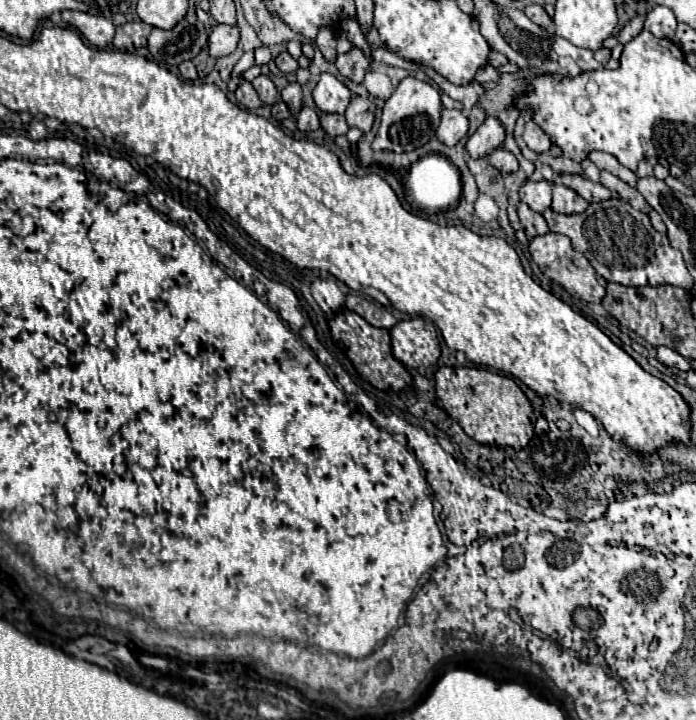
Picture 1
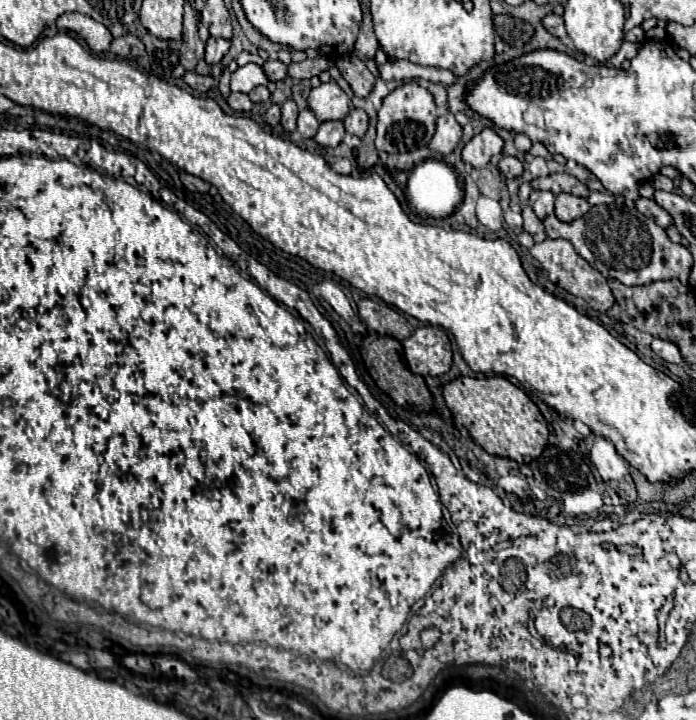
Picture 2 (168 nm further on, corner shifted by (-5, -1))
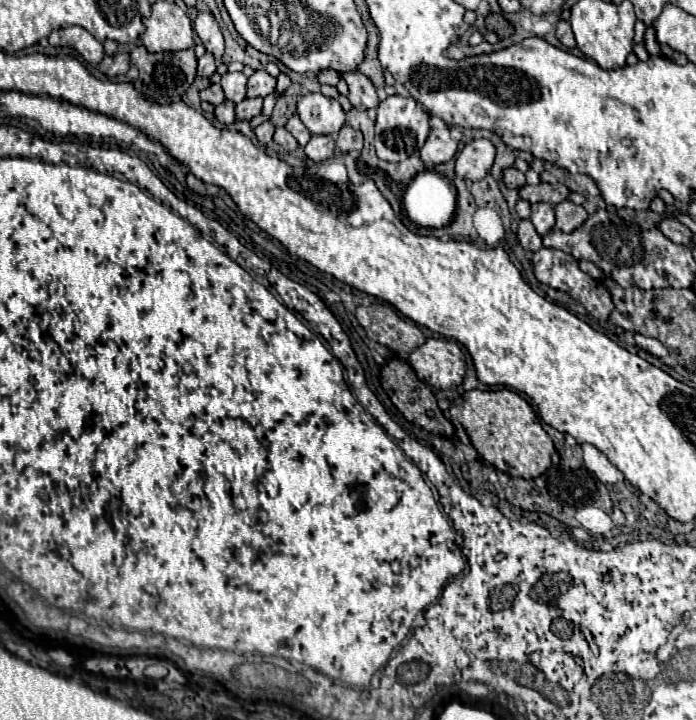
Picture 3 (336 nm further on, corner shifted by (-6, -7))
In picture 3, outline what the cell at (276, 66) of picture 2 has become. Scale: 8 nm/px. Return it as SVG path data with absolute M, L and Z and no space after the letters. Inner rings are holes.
M265 70L253 72L253 76L249 76L249 80L247 80L247 98L255 98L255 96L265 98L267 94L273 94L275 82L277 80L273 76L269 76Z

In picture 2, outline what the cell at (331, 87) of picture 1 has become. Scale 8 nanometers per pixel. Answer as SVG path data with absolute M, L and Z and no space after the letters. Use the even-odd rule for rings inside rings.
M332 80L326 84L320 84L318 88L312 88L308 96L308 106L318 116L320 122L326 120L342 120L346 112L350 110L350 98L348 94Z

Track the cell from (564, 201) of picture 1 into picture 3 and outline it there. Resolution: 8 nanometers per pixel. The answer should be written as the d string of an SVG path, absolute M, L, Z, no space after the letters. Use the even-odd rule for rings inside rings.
M563 200L555 206L555 218L557 218L557 228L563 232L573 232L587 220L587 210L583 206L577 206L569 200Z

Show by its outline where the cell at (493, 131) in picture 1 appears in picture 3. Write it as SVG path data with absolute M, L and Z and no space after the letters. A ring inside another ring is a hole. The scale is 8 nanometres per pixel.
M473 140L465 144L465 148L455 158L455 176L463 180L477 182L487 176L487 172L493 166L495 148L489 140Z

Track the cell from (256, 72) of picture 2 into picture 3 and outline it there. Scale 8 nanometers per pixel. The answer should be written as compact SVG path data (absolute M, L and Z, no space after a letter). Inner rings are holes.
M233 72L233 74L225 74L221 78L221 88L227 96L227 100L239 104L245 98L245 86L247 86L247 76L243 72Z

